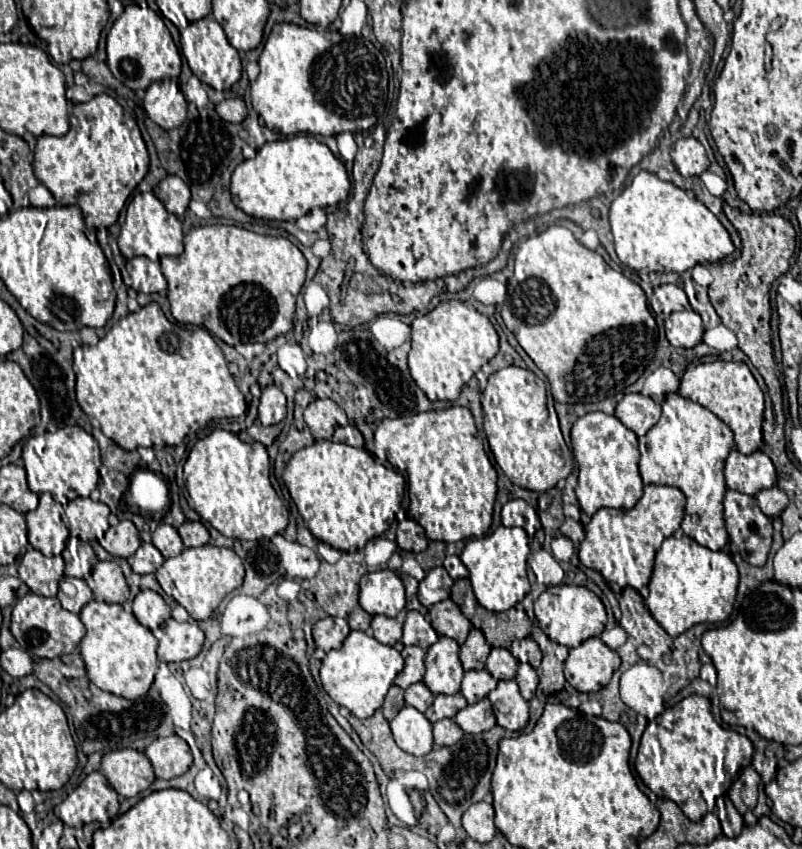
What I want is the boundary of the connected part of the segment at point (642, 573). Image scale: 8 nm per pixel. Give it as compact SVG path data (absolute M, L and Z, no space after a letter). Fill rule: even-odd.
M646 485L642 499L628 511L600 509L586 525L586 537L578 549L580 563L598 571L606 581L640 591L648 585L654 555L662 541L680 529L686 497L680 489L668 485Z

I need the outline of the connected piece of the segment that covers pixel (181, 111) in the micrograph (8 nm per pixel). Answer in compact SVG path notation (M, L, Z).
M156 81L146 89L144 109L148 117L162 129L176 129L186 119L186 99L178 87L178 81Z

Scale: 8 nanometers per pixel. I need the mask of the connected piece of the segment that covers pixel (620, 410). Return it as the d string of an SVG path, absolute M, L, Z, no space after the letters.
M628 393L616 405L616 417L638 437L644 437L646 431L658 423L660 405L640 393Z

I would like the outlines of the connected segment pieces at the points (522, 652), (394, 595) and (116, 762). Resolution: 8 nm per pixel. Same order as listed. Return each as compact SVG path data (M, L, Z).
M532 639L514 641L511 645L510 652L519 663L528 663L535 669L541 664L542 652Z
M388 569L366 573L360 579L360 605L370 615L396 617L404 609L404 583Z
M120 749L102 757L100 773L122 797L136 797L154 783L154 769L148 757L136 749Z

